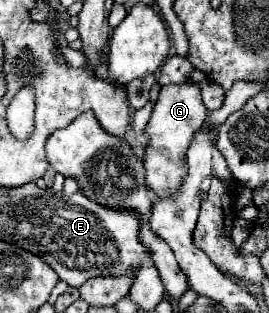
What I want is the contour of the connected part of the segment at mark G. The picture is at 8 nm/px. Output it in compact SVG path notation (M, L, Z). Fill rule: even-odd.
M169 84L163 86L159 98L153 106L153 114L145 126L145 136L149 144L145 148L143 164L145 164L145 184L155 194L173 194L187 174L187 148L193 142L193 136L203 128L207 118L207 108L201 100L201 88L197 84Z

